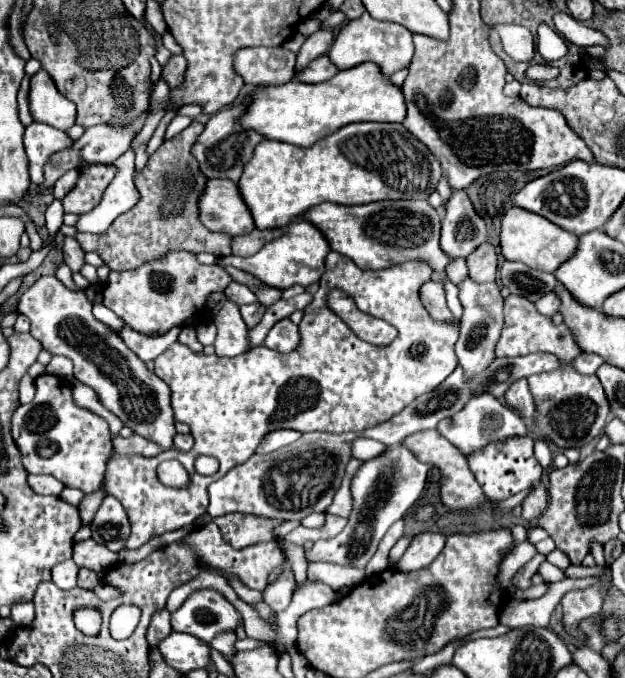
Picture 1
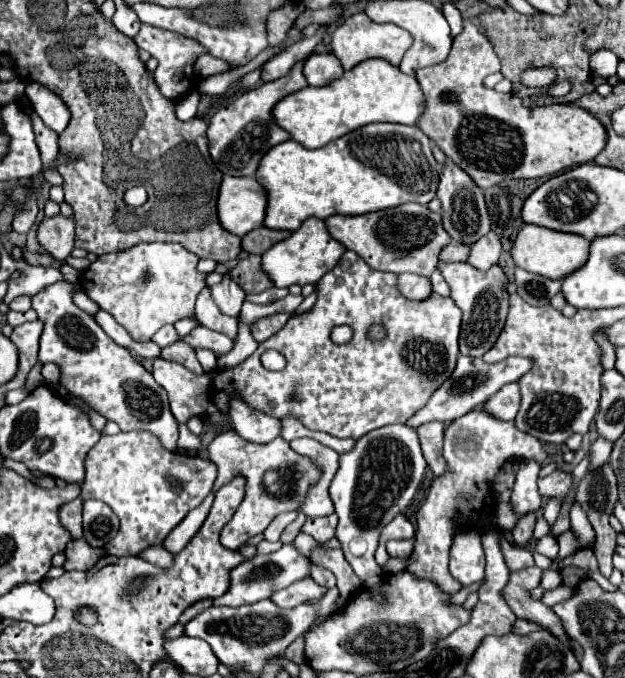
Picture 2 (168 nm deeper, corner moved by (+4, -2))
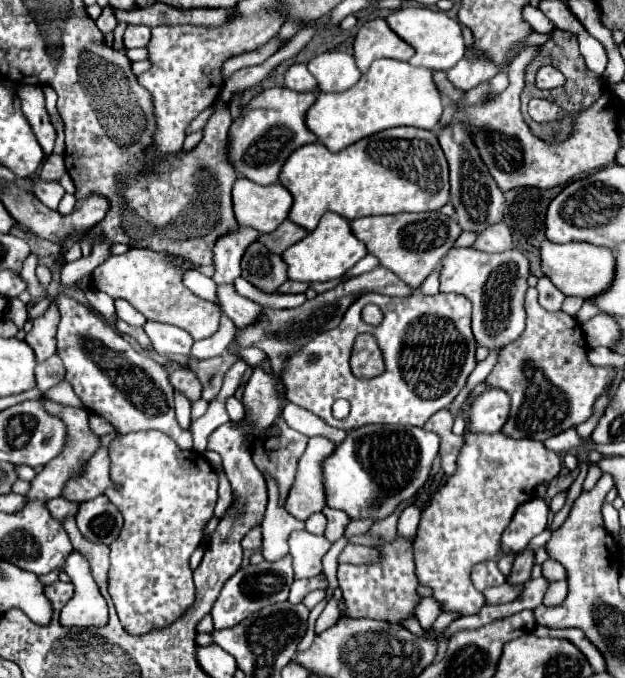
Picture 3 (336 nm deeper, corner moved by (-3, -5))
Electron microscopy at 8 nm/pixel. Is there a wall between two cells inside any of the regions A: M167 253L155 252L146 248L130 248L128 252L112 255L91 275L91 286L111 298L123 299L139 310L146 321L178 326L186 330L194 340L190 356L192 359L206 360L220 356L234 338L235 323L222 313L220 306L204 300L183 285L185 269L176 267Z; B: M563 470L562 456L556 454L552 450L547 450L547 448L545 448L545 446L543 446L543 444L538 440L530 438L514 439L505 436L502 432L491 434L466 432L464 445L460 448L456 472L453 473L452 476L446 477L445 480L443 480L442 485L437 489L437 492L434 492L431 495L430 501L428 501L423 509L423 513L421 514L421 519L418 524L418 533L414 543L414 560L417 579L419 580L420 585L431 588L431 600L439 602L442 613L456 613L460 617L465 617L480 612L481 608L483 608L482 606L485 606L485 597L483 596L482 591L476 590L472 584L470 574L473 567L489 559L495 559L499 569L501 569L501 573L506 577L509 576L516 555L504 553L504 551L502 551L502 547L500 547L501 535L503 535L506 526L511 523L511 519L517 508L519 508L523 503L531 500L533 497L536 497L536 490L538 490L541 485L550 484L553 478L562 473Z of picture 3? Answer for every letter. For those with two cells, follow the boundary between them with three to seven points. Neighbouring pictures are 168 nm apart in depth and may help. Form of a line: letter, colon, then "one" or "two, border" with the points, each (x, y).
A: two, border (222, 313), (217, 329), (210, 336), (194, 341)
B: one

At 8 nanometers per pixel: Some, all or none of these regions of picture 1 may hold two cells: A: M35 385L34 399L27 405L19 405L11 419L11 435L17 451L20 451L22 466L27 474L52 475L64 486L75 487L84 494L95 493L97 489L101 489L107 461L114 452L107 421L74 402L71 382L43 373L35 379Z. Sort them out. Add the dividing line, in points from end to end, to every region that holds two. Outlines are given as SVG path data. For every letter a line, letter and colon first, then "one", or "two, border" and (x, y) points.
A: one

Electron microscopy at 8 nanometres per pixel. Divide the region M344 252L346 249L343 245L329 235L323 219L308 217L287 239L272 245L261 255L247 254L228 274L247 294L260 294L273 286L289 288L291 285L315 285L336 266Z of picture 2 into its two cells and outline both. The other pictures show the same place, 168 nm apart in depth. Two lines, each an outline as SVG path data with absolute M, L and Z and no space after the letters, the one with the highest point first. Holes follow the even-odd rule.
M308 217L287 239L261 253L261 270L272 281L273 286L278 288L315 285L323 275L336 266L344 252L346 249L343 245L329 235L323 219Z
M247 254L228 274L247 294L260 294L273 287L272 281L261 270L261 255Z

